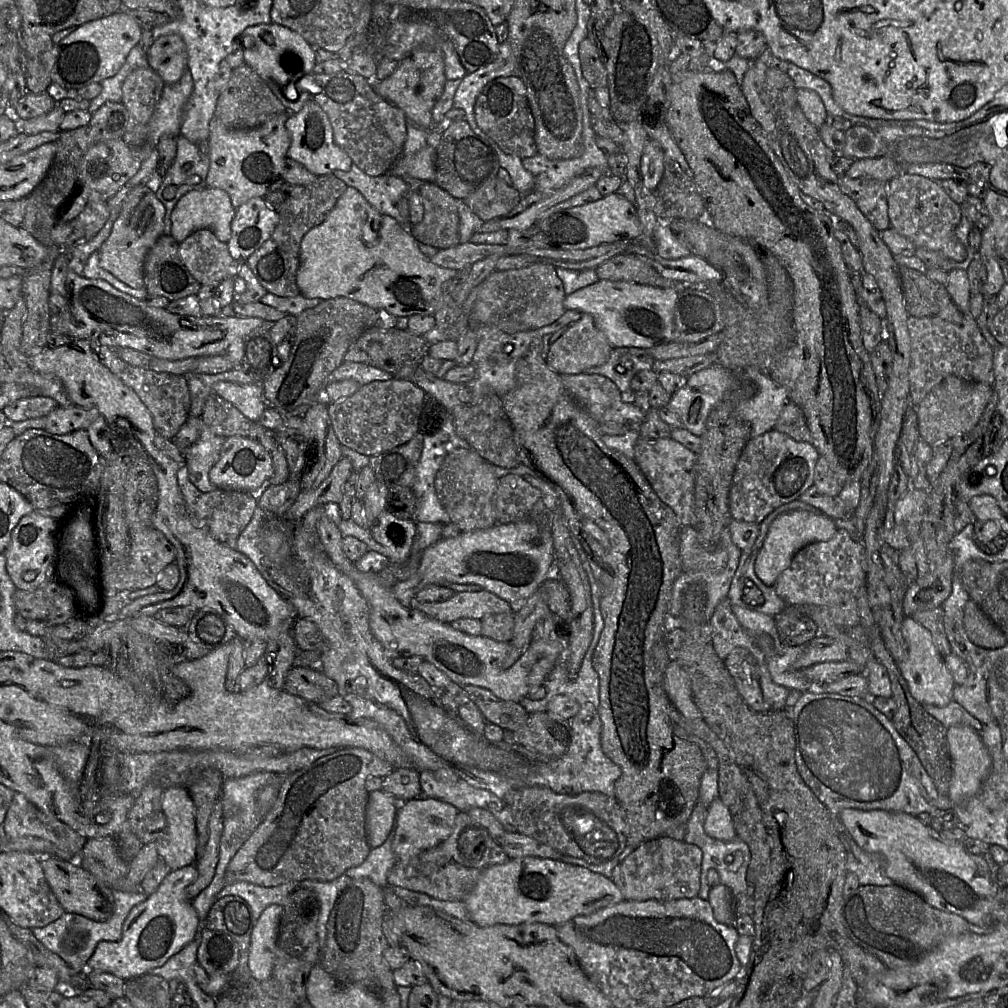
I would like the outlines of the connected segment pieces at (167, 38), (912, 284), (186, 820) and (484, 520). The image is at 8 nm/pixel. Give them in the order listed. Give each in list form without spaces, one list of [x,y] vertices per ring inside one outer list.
[[[168,34],[155,40],[147,51],[147,61],[166,84],[178,82],[188,65],[186,45],[177,34]]]
[[[899,267],[904,305],[914,317],[936,316],[948,303],[954,303],[945,285],[933,281],[921,272]]]
[[[173,786],[164,790],[161,812],[167,822],[165,834],[156,841],[160,859],[164,860],[171,871],[195,864],[197,835],[195,825],[195,805],[184,786]]]
[[[458,448],[446,455],[435,478],[435,490],[439,501],[460,532],[471,532],[492,527],[497,523],[494,510],[494,496],[497,490],[498,477],[494,472],[495,465],[489,463],[472,448]]]

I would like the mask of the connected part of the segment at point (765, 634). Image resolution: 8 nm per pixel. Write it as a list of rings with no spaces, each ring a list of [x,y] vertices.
[[[732,606],[732,611],[739,621],[740,625],[752,635],[757,646],[762,650],[765,660],[772,677],[772,680],[781,686],[787,687],[790,690],[799,690],[807,692],[813,682],[807,679],[802,670],[793,669],[793,664],[804,652],[806,645],[788,646],[785,645],[778,634],[775,616],[770,616],[747,607]]]

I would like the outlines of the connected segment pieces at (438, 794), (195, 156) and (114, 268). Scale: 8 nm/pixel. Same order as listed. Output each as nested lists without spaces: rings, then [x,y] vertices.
[[[420,772],[421,795],[439,800],[454,806],[459,812],[467,812],[471,808],[481,808],[490,813],[504,809],[503,800],[487,790],[470,786],[464,780],[456,783],[445,783],[437,780],[433,772]]]
[[[180,135],[177,140],[177,154],[175,160],[165,171],[162,184],[160,185],[158,190],[165,191],[165,189],[167,189],[169,186],[178,187],[182,184],[185,184],[187,182],[187,179],[192,175],[200,176],[201,180],[205,181],[205,187],[207,187],[206,179],[209,171],[209,159],[206,154],[207,147],[207,141],[193,143],[187,138]]]
[[[144,183],[133,188],[123,204],[110,236],[98,250],[100,266],[131,288],[144,288],[144,260],[148,251],[163,235],[165,215],[165,205],[155,192]]]

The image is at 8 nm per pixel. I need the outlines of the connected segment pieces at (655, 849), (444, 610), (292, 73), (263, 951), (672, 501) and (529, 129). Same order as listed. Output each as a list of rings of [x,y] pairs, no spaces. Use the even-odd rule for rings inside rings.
[[[662,836],[638,846],[613,869],[611,880],[625,901],[673,901],[698,897],[703,853],[694,844]]]
[[[484,589],[455,593],[442,602],[420,602],[415,599],[411,606],[431,618],[449,624],[460,618],[482,620],[492,614],[513,612],[507,601]]]
[[[258,24],[247,27],[241,37],[252,37],[254,39],[254,46],[244,50],[244,61],[251,66],[268,84],[273,93],[286,107],[288,113],[296,113],[302,109],[304,104],[313,99],[314,95],[298,89],[298,81],[306,74],[312,74],[316,64],[315,52],[312,46],[296,31],[290,28],[276,24]],[[302,60],[305,72],[301,72],[300,66],[293,66],[299,64]]]
[[[278,904],[268,906],[251,932],[248,967],[253,978],[259,982],[272,977],[283,907]]]
[[[639,437],[634,448],[634,460],[649,484],[677,515],[682,526],[695,526],[695,465],[697,454],[672,438],[645,439]]]
[[[498,77],[490,81],[476,99],[474,116],[479,128],[506,154],[520,159],[537,155],[534,119],[527,101],[526,87],[520,77]]]

